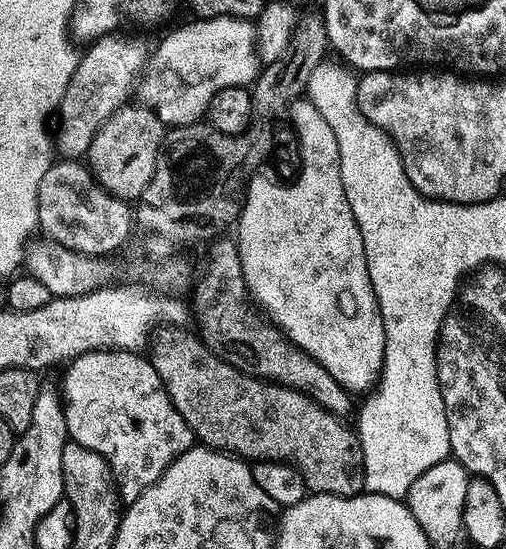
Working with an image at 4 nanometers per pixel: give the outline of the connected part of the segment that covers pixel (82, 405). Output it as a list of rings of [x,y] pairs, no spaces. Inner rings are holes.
[[[98,349],[66,366],[61,400],[70,440],[97,451],[111,468],[120,502],[139,498],[193,444],[191,429],[161,388],[150,360],[135,351]]]

